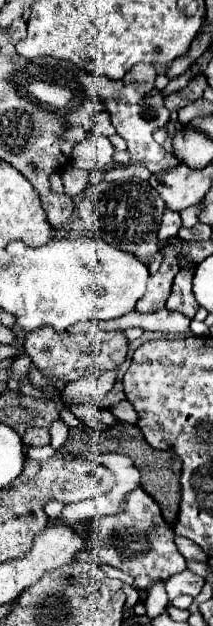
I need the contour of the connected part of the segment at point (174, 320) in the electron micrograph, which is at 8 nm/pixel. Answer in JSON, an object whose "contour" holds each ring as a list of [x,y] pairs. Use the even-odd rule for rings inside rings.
{"contour":[[[157,310],[149,314],[129,312],[117,320],[105,322],[79,322],[69,328],[69,332],[87,332],[89,328],[99,328],[105,332],[121,332],[127,328],[141,328],[141,330],[157,330],[157,332],[173,332],[173,334],[189,334],[189,318],[173,310]]]}

